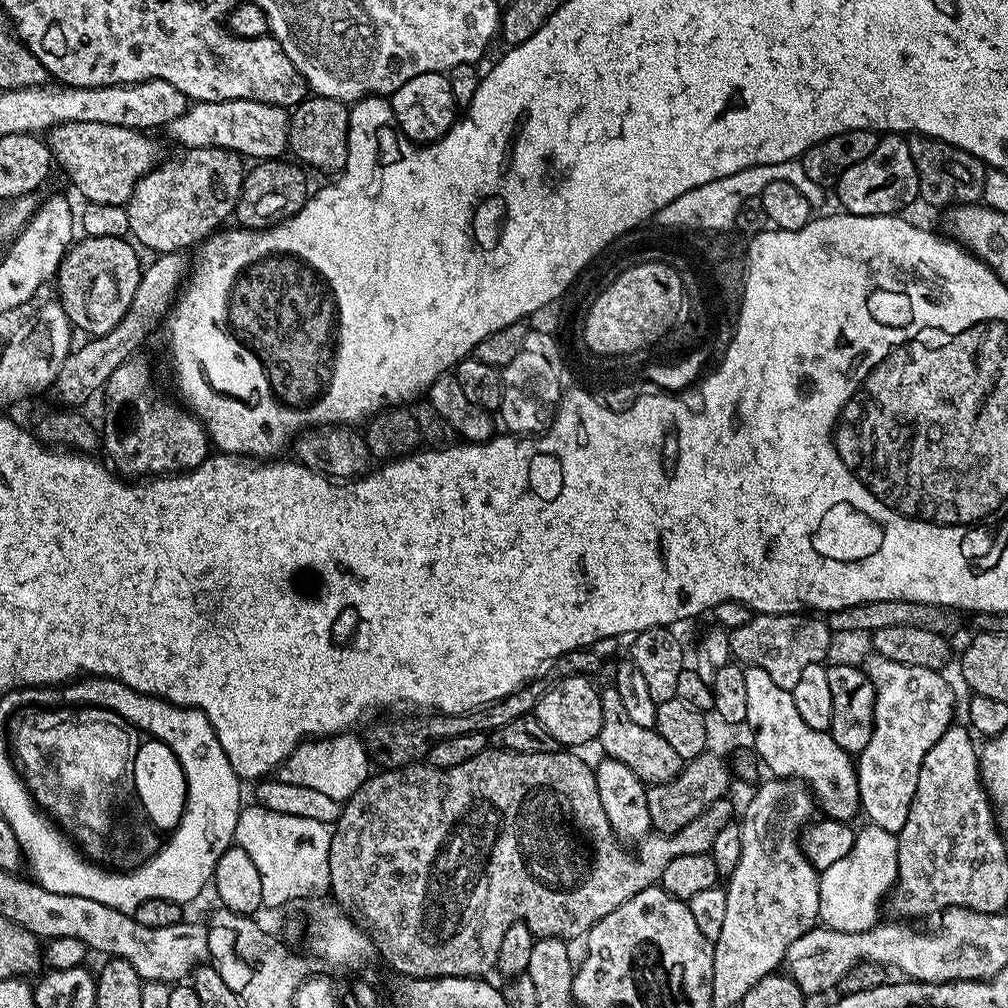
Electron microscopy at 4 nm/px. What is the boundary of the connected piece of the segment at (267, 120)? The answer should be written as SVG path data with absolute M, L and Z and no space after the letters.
M223 100L222 102L196 102L182 114L182 118L174 118L174 122L167 125L174 139L189 148L225 148L227 152L234 152L241 157L259 162L283 157L289 151L288 125L290 121L289 109L279 108L276 104L263 104L257 100Z

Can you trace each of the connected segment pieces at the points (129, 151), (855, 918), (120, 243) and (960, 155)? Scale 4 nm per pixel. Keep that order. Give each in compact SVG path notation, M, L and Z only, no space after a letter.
M70 122L57 124L47 133L46 143L52 151L53 161L66 175L72 179L72 184L90 204L123 204L127 205L130 194L137 182L152 171L158 163L156 148L147 140L147 135L134 128L123 128L102 122Z
M867 823L865 827L856 832L856 838L852 843L851 850L838 859L833 865L821 869L819 882L820 896L820 920L828 928L844 932L862 932L866 931L877 923L878 906L882 895L884 897L889 890L895 885L897 876L898 862L898 842L897 833L882 829Z
M125 237L77 239L61 258L54 277L58 302L64 307L73 329L80 328L85 337L109 334L130 310L142 273L137 245Z
M912 134L907 137L907 142L910 146L910 158L914 158L914 170L918 170L921 201L925 200L936 208L947 210L958 204L975 204L983 197L986 165L974 158L974 154L930 136Z

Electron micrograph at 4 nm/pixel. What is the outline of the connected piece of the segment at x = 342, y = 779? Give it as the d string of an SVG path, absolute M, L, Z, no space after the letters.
M333 734L327 738L305 739L280 765L278 778L295 786L308 786L327 797L345 802L370 779L368 760L370 752L356 734Z

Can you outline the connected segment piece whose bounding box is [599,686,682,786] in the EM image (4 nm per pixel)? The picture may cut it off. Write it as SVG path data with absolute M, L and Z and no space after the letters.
M614 686L605 687L600 693L602 702L602 730L599 738L604 747L605 757L609 760L622 762L638 774L638 778L643 780L645 785L664 784L667 780L675 780L680 773L682 761L678 754L674 752L666 739L660 737L656 729L643 729L637 723L632 722L626 716L622 706L622 699L619 697L618 690Z

